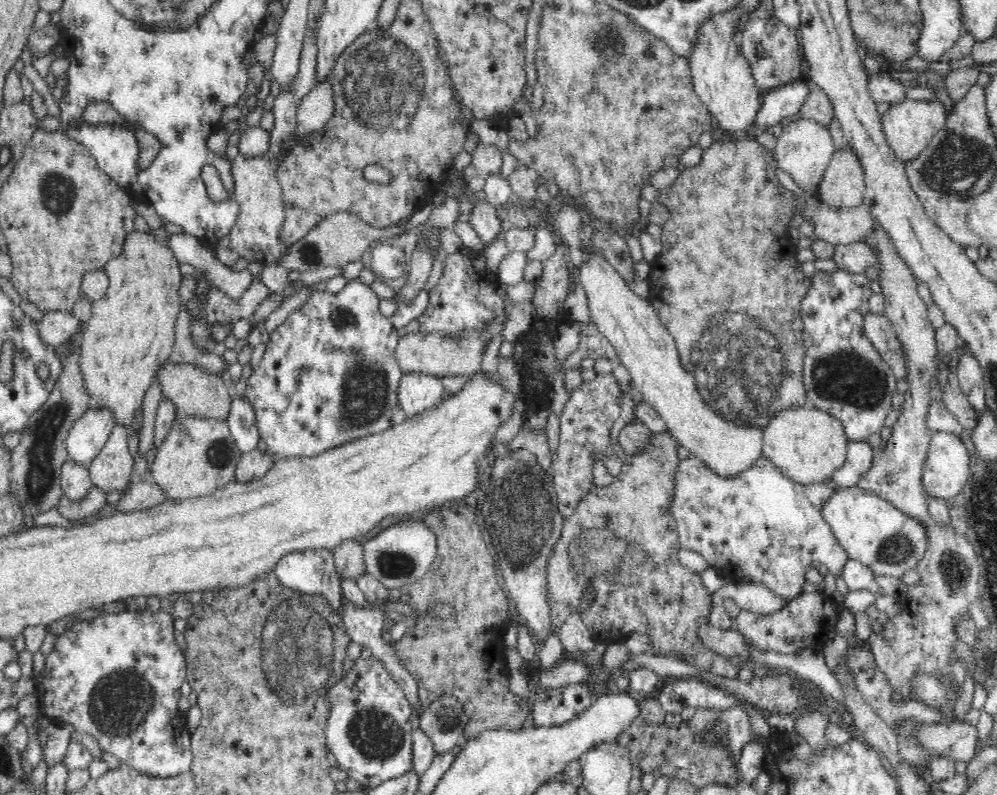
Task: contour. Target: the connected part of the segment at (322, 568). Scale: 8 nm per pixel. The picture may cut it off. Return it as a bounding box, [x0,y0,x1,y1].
[273,549,345,616]

